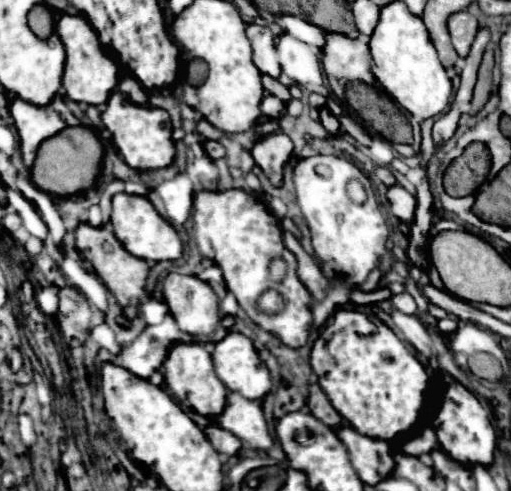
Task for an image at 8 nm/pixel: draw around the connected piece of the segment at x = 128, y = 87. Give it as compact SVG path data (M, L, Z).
M130 76L122 78L120 84L118 84L118 90L126 98L130 98L134 104L140 104L140 106L146 106L148 104L148 92L142 90L142 86L138 86L138 80L136 78L130 78Z

